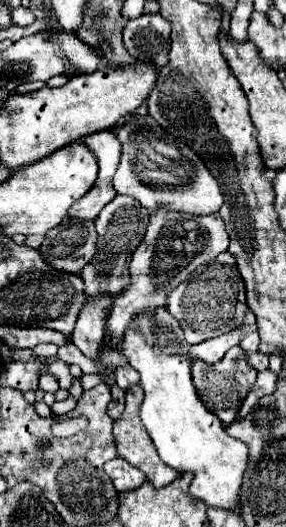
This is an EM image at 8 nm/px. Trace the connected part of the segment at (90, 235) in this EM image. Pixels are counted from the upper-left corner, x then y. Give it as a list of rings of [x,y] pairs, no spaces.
[[[63,219],[61,225],[47,231],[47,235],[41,243],[41,253],[55,269],[65,271],[65,273],[79,273],[87,263],[93,261],[93,257],[97,253],[97,231],[93,229],[93,221]]]

